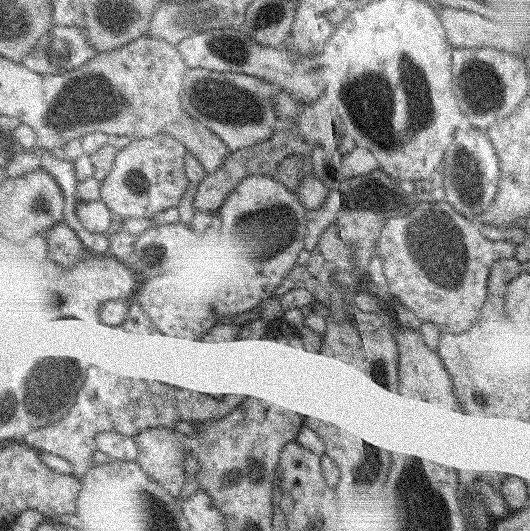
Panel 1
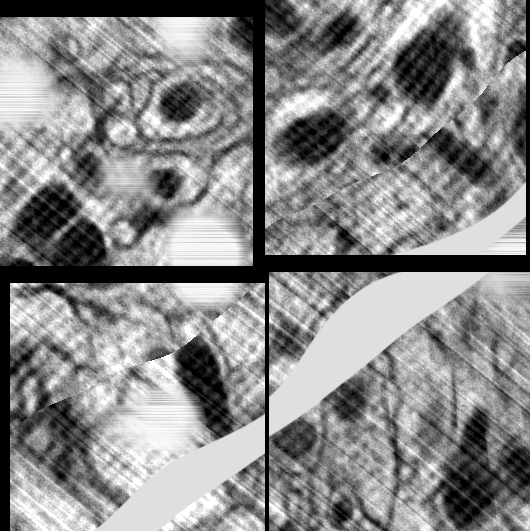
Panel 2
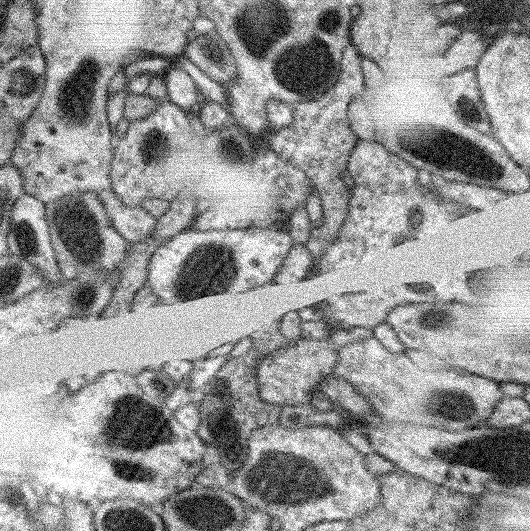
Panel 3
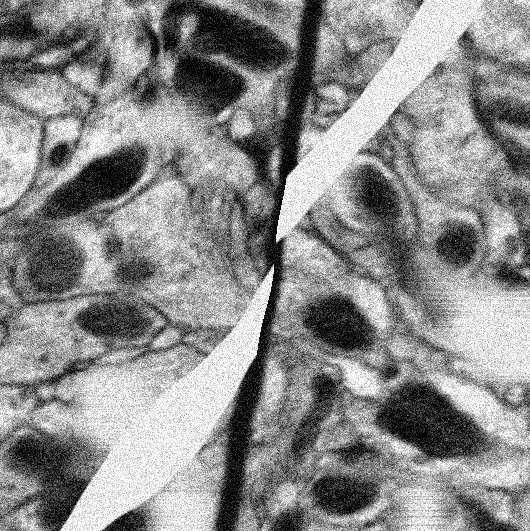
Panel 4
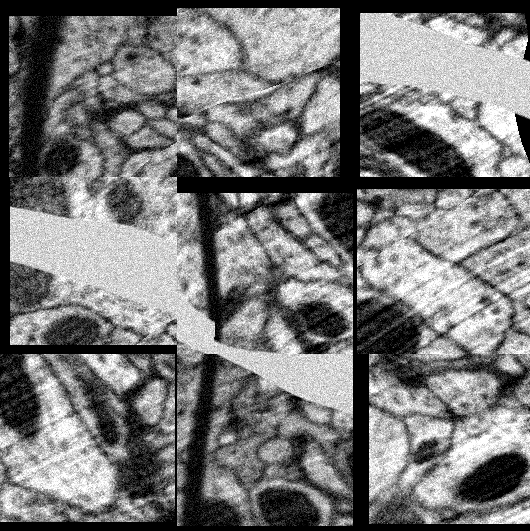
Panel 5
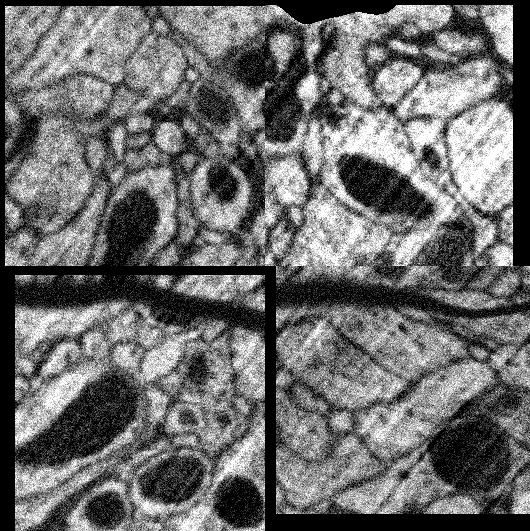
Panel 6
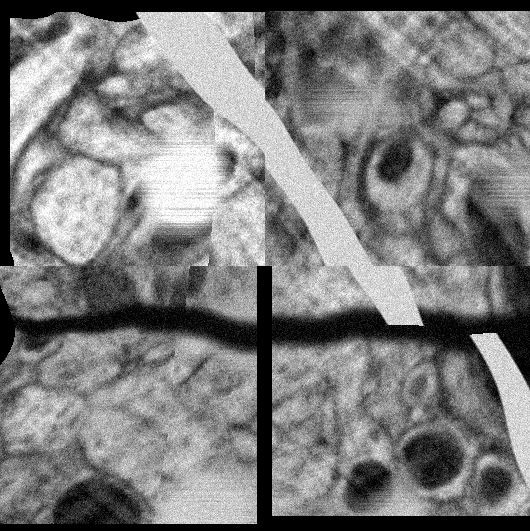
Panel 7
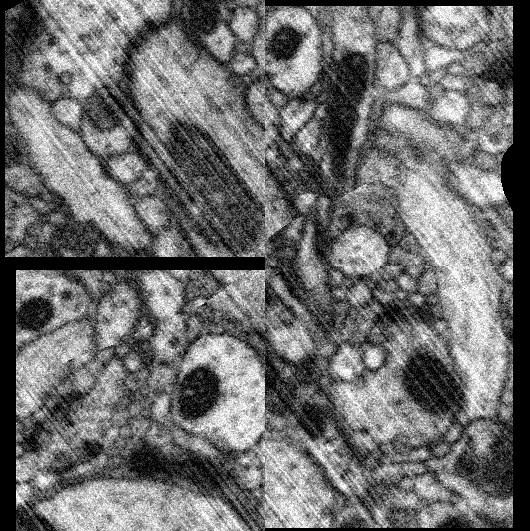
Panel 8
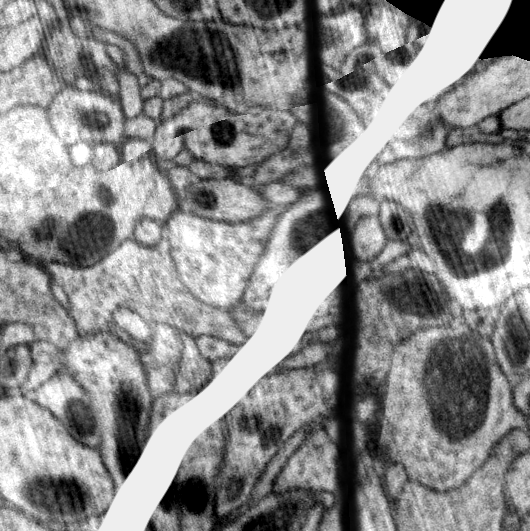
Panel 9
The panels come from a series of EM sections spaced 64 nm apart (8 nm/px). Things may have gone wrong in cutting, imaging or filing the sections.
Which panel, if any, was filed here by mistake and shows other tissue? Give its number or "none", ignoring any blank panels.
8

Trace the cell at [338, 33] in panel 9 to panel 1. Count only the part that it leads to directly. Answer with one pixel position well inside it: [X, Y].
[173, 20]

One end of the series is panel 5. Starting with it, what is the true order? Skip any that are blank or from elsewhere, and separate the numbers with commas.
5, 7, 6, 4, 2, 3, 1, 9

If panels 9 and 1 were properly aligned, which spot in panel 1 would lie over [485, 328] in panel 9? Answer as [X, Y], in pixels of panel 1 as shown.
[441, 197]

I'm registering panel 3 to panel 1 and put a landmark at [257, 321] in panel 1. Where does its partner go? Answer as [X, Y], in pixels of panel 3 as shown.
[311, 260]

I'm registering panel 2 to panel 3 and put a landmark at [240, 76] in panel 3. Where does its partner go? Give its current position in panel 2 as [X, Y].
[103, 195]

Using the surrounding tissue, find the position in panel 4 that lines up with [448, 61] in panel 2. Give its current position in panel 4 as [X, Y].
[418, 437]

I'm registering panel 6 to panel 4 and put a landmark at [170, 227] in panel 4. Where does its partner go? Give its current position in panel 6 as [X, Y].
[331, 251]

